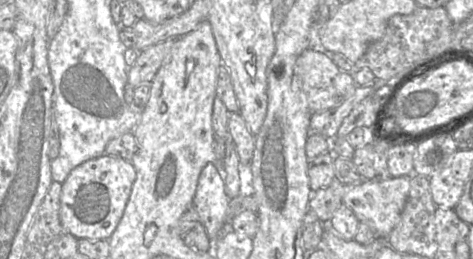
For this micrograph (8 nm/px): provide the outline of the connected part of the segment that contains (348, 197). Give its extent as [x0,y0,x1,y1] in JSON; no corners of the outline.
[342,176,410,239]

